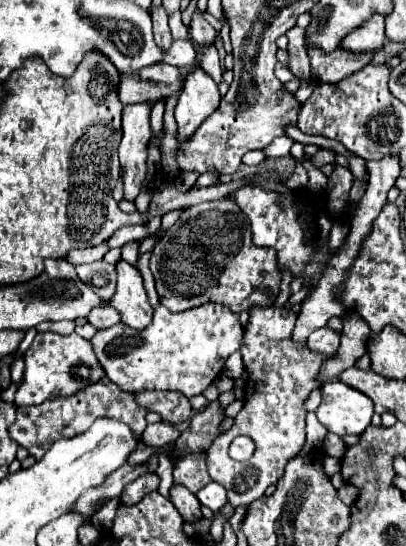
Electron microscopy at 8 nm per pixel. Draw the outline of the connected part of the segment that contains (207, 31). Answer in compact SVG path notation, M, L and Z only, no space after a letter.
M193 16L191 20L191 38L201 42L201 44L213 44L215 42L215 28L203 18L203 16Z

